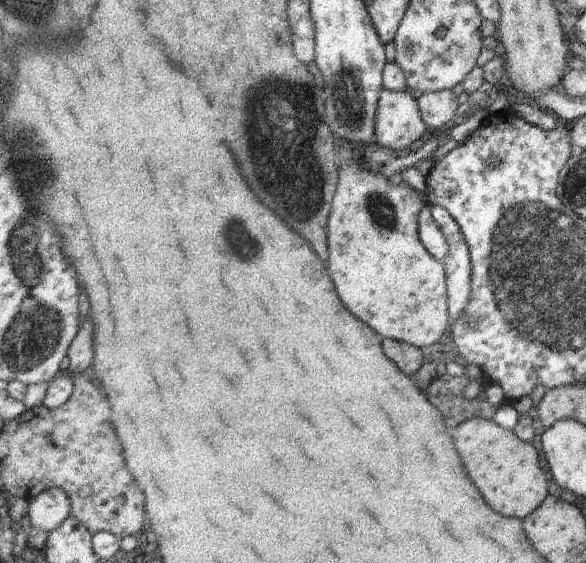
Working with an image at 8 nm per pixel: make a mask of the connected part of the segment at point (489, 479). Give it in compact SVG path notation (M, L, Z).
M473 418L467 423L459 425L453 435L457 441L457 451L461 453L461 459L465 461L465 467L469 469L469 475L473 477L473 483L481 489L483 497L489 501L489 505L493 505L493 509L497 509L497 513L501 513L505 517L523 519L539 509L547 499L547 495L551 493L547 477L539 463L537 449L531 442L523 441L513 430L499 425L495 420Z

